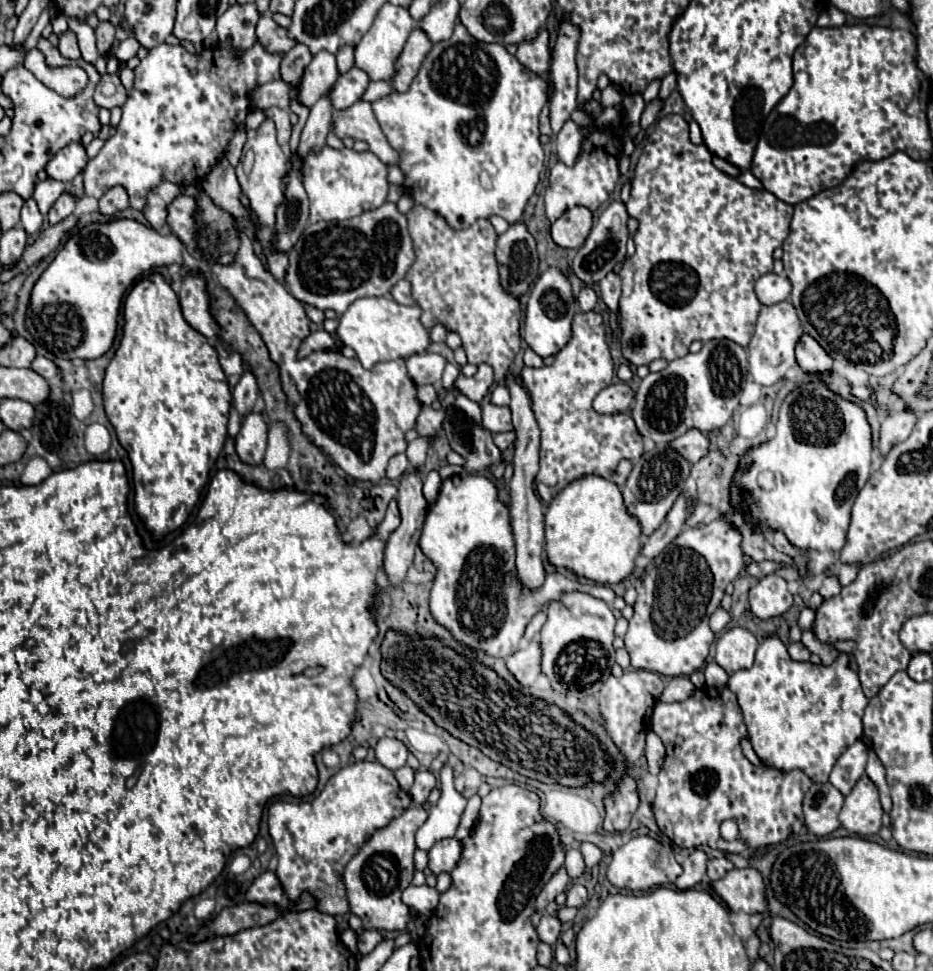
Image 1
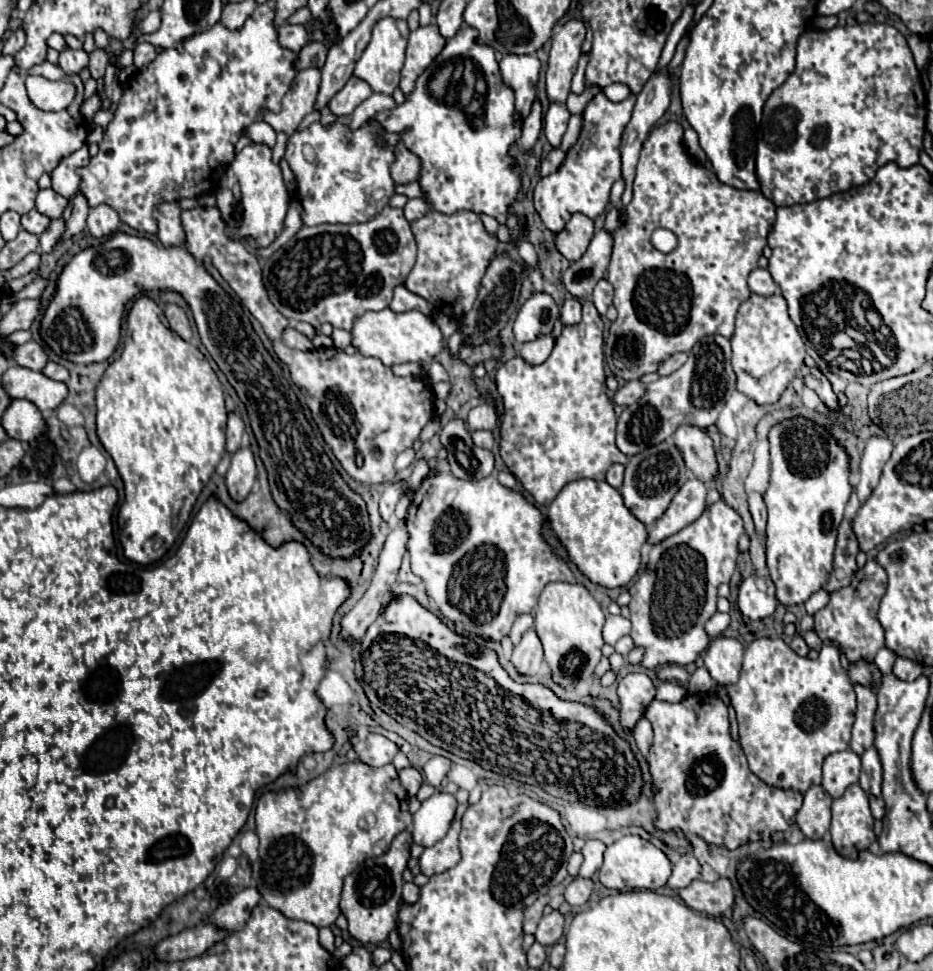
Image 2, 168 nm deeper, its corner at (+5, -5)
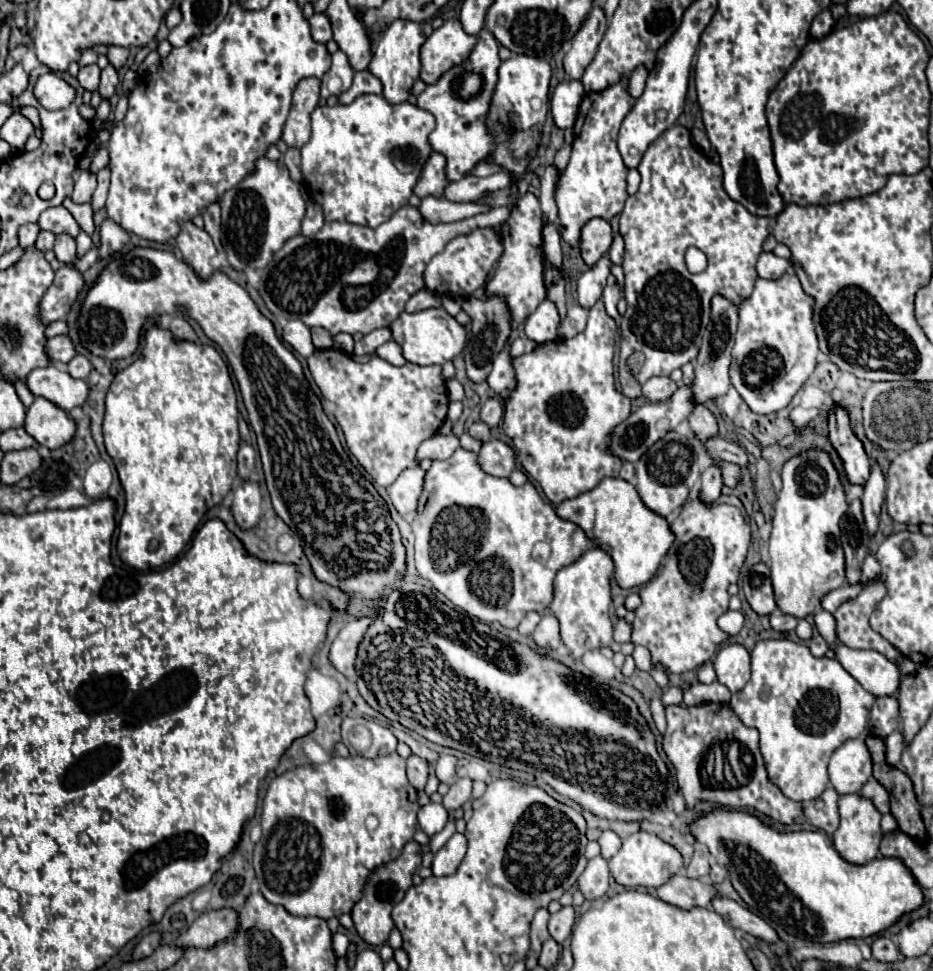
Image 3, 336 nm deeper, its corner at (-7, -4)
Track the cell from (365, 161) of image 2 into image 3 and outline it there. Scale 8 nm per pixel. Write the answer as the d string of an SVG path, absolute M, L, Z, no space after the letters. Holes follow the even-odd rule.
M362 95L350 105L320 105L312 113L312 137L300 149L302 153L302 175L308 183L312 199L322 205L326 221L346 221L356 225L374 227L400 207L404 207L412 195L416 181L420 179L420 169L424 161L432 155L432 145L428 133L434 129L434 117L426 109L414 103L390 105L384 97Z

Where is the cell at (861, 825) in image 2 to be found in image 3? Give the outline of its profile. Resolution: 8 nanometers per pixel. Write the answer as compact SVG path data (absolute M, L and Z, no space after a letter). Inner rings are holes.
M842 795L838 801L840 809L840 827L834 831L834 849L840 853L842 859L846 859L852 865L866 865L868 861L878 857L878 845L882 841L882 829L880 829L880 813L872 805L872 801L856 795Z

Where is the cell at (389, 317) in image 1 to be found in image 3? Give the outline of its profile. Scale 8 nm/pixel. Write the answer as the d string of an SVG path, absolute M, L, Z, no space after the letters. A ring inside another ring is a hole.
M442 307L440 309L426 309L418 313L402 313L392 323L392 339L402 345L404 357L416 365L442 365L454 359L466 343L466 327L460 325L452 315L448 315Z

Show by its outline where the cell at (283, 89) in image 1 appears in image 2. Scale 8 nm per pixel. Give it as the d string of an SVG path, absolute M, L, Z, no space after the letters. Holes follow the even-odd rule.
M318 68L300 70L292 80L288 94L282 98L280 112L262 110L264 120L276 132L290 132L290 134L296 132L302 118L314 110L318 88L320 88L320 70Z

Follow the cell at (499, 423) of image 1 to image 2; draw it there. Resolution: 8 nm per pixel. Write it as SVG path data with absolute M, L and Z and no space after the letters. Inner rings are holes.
M482 402L480 406L472 408L468 414L468 428L470 430L496 430L498 428L498 416L492 406Z

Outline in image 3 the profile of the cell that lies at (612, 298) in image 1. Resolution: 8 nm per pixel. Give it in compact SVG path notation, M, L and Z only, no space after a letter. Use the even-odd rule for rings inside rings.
M610 275L610 277L608 277L608 283L606 283L606 287L604 287L604 293L602 293L602 301L604 301L604 305L606 305L606 313L608 313L612 319L616 319L618 323L620 323L620 315L618 315L616 303L618 303L620 297L622 297L620 287L618 287L614 275Z

